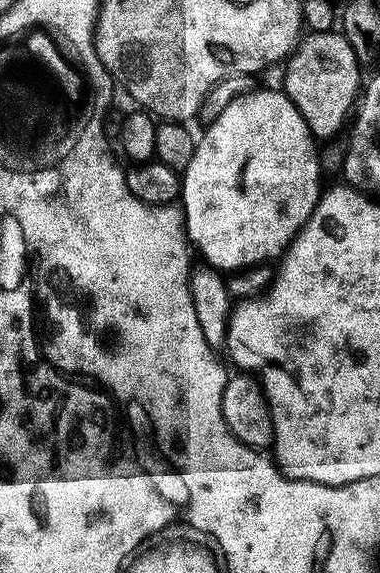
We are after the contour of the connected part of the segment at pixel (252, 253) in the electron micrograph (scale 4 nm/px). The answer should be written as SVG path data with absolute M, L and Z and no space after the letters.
M257 87L248 93L241 93L235 99L231 99L231 103L227 103L227 108L224 109L223 115L219 115L219 119L208 122L204 128L205 134L202 137L200 134L195 147L195 155L191 155L191 163L187 163L185 172L181 177L179 205L185 215L185 231L192 248L196 252L198 249L205 256L202 258L206 264L222 271L241 268L241 270L244 270L246 267L257 267L260 261L269 261L272 257L274 259L280 258L285 250L288 249L289 244L293 242L299 230L308 223L309 216L315 211L315 207L320 201L323 192L321 161L317 158L318 142L307 127L303 115L299 115L295 103L291 103L291 99L284 91L277 90L276 93L273 89L260 89L260 87Z

